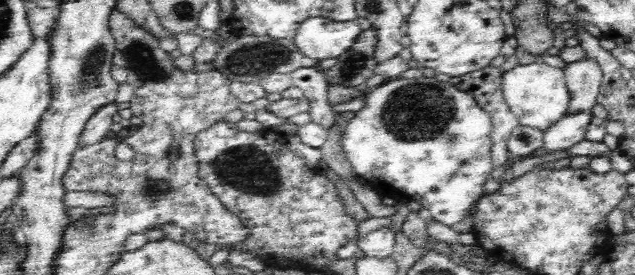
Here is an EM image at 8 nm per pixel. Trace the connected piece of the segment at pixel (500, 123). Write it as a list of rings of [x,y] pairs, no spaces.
[[[490,65],[482,70],[475,70],[464,76],[451,77],[451,80],[449,80],[457,90],[471,94],[476,103],[491,117],[492,132],[490,138],[492,145],[490,148],[490,157],[492,158],[492,165],[495,168],[503,168],[509,162],[509,158],[512,157],[508,149],[508,143],[515,128],[520,126],[518,118],[514,116],[509,105],[504,100],[502,93],[503,73],[502,68],[495,68]]]

